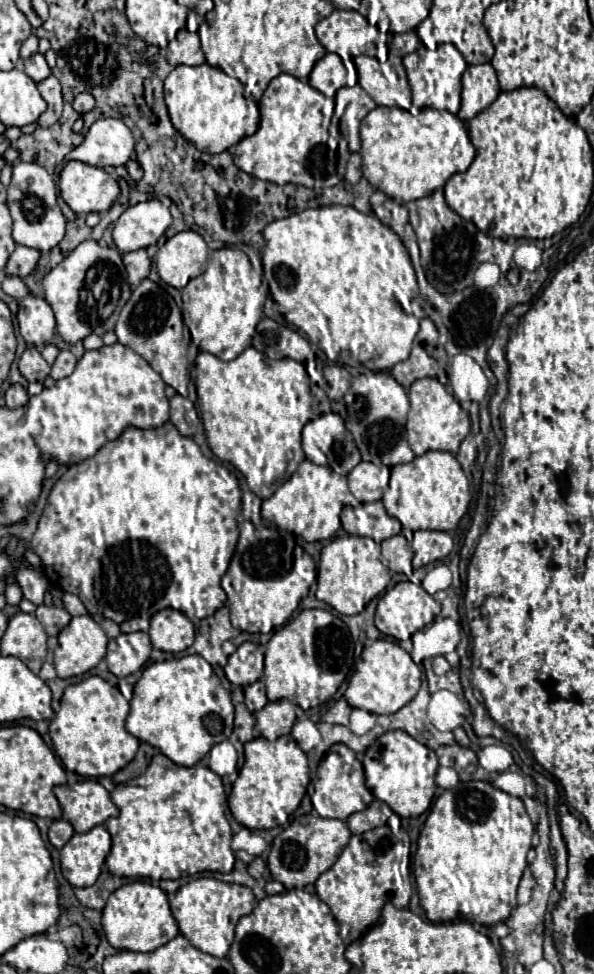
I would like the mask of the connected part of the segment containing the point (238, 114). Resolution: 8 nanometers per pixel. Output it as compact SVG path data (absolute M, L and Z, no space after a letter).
M210 64L176 66L164 80L164 96L174 128L200 152L220 154L238 144L244 136L254 134L259 127L258 104L244 96L240 80Z

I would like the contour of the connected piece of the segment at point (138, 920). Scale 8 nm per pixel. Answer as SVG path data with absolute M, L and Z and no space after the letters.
M132 882L112 892L102 910L102 928L110 946L132 952L152 952L180 934L168 906L166 892L146 882Z

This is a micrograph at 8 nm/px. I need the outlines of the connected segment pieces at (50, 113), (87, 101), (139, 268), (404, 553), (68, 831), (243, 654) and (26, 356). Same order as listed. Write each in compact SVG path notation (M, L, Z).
M48 76L38 84L42 98L48 102L48 110L38 118L38 126L52 126L62 116L62 86L56 76Z
M82 92L82 94L78 94L78 96L74 98L74 110L76 110L78 114L86 114L86 112L90 112L92 108L94 108L94 98L92 98L90 94Z
M134 250L134 252L128 252L128 254L122 254L124 258L124 266L126 266L126 272L128 272L128 282L132 286L140 284L140 280L148 278L148 272L150 272L150 258L146 254L146 250Z
M402 534L392 536L392 538L382 542L382 558L380 560L390 570L396 570L398 573L410 576L414 570L412 566L413 558L414 552L410 550L408 540Z
M54 820L50 830L48 830L48 840L52 846L56 846L58 850L74 836L74 828L70 826L70 822L66 820Z
M254 642L240 644L238 650L228 658L228 664L224 668L226 678L234 686L248 686L260 680L262 670L264 670L264 650Z
M28 348L28 350L22 354L22 358L20 358L20 362L18 362L18 368L20 368L20 374L22 374L28 382L32 382L32 380L44 382L46 376L50 374L50 364L42 358L42 354L40 354L36 348Z

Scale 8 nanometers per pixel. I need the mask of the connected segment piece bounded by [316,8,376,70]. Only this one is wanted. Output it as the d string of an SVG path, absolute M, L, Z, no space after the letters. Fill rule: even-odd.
M334 10L328 18L316 24L316 36L328 52L336 52L342 62L354 68L354 58L360 54L376 56L376 46L366 36L368 20L354 10Z

